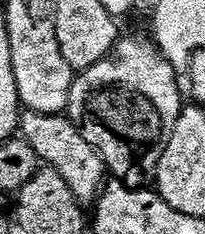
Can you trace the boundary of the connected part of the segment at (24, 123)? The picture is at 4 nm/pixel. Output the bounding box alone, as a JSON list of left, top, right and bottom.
[19,109,107,204]

